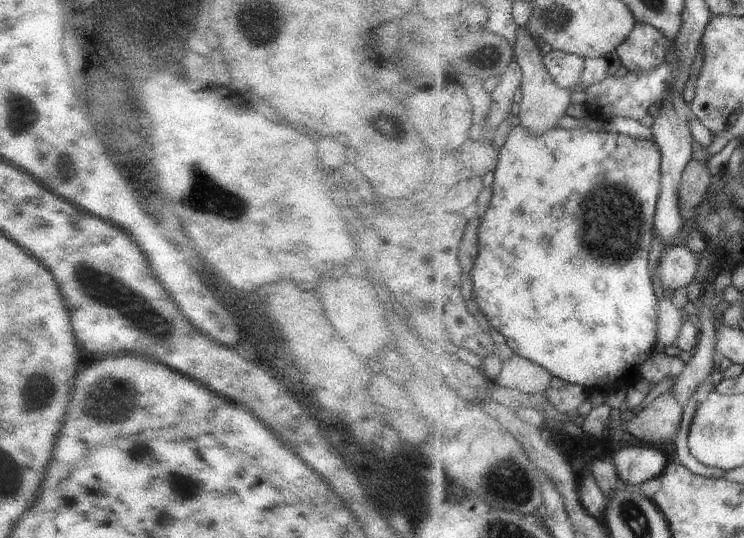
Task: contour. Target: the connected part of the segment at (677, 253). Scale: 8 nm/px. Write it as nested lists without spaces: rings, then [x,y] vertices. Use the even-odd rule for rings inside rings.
[[[685,246],[666,248],[657,266],[657,276],[664,288],[686,288],[697,279],[701,259],[699,254]]]

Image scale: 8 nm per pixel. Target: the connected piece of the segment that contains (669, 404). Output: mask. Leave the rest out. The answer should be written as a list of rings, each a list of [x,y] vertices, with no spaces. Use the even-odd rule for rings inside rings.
[[[672,392],[656,397],[649,405],[637,412],[631,421],[626,422],[624,430],[633,434],[636,438],[655,447],[666,447],[666,444],[675,442],[678,427],[681,425],[685,413],[685,406],[678,400]]]

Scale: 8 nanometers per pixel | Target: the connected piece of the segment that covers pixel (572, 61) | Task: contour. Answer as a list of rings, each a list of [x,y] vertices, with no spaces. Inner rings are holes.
[[[553,49],[545,55],[546,66],[550,69],[554,80],[565,89],[574,90],[579,80],[583,78],[587,58]]]

